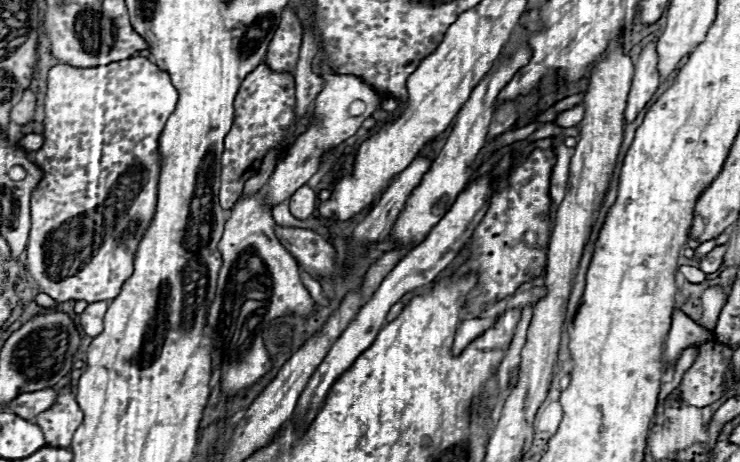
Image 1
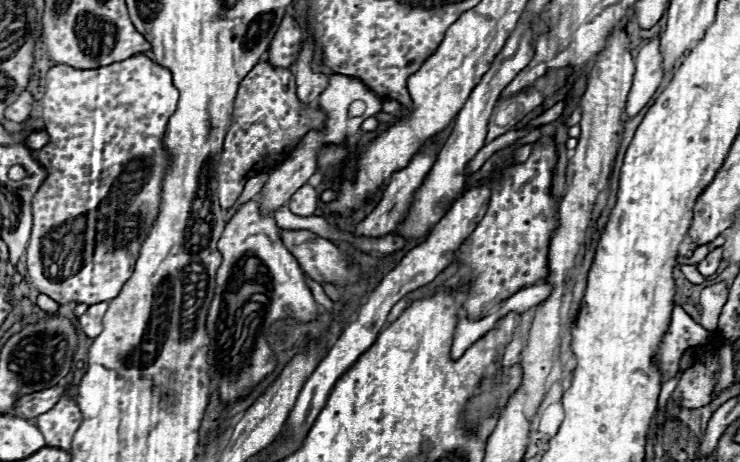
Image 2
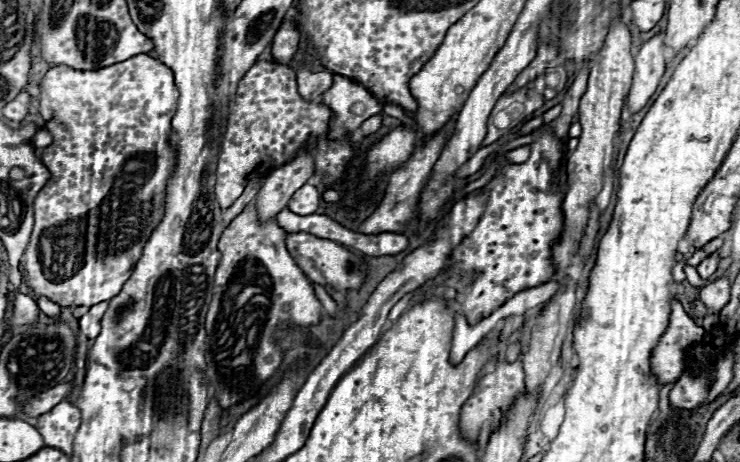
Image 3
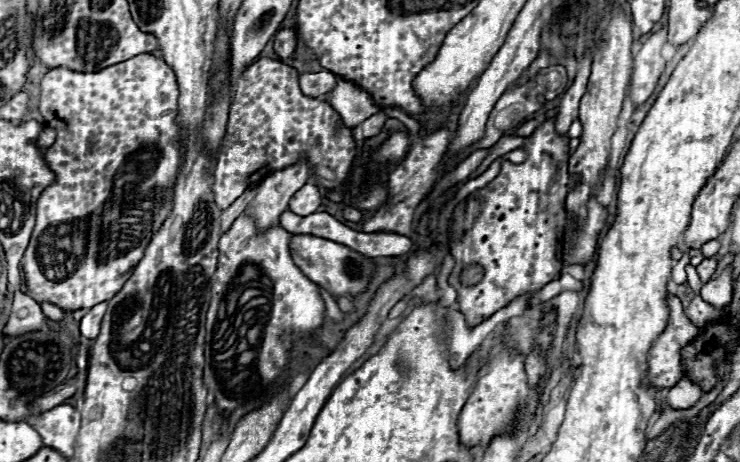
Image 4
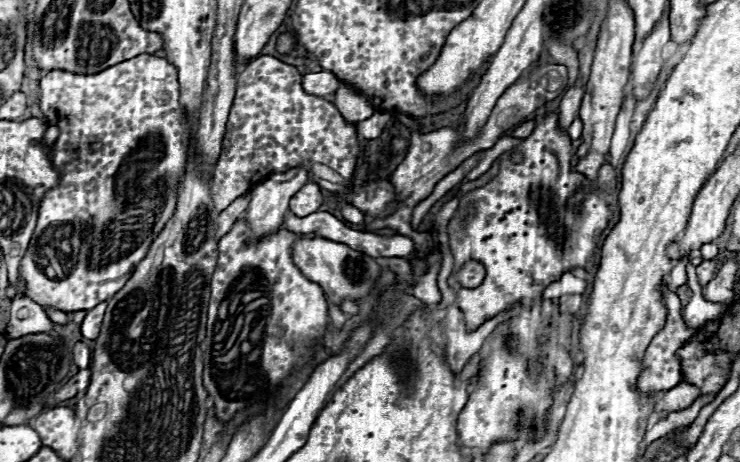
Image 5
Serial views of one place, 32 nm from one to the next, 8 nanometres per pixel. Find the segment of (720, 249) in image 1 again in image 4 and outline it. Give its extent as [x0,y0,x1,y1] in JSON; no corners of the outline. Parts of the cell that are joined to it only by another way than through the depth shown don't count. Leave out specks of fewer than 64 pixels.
[696,258,718,284]

